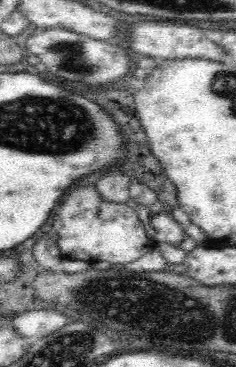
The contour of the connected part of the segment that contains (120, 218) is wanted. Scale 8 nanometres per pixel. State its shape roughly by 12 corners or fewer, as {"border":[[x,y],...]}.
{"border":[[76,188],[51,232],[66,258],[121,267],[154,247],[126,204]]}

